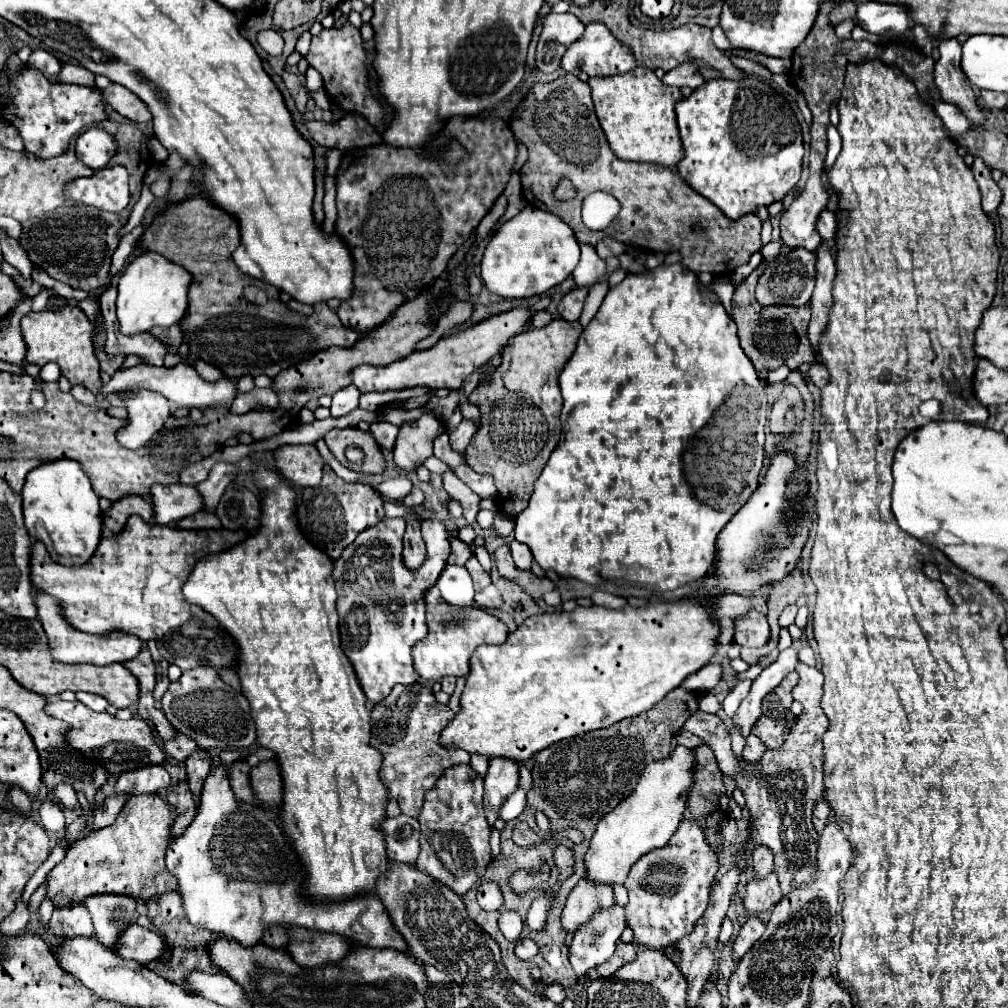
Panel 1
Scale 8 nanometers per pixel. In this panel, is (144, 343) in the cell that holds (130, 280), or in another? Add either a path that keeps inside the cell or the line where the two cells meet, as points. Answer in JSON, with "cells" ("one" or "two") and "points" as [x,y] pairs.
{"cells":"two","points":[[116,288],[118,292],[116,297],[116,315],[120,324],[121,334],[124,334],[125,336],[136,336],[150,331]]}

